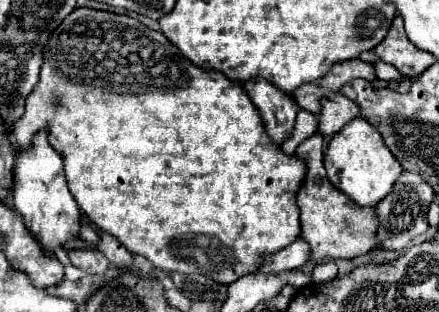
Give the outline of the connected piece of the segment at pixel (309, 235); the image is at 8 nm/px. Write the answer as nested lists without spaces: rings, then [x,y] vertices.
[[[315,132],[295,150],[295,156],[305,160],[307,166],[303,186],[295,196],[295,204],[301,208],[301,240],[309,244],[309,260],[315,264],[323,258],[357,258],[377,246],[375,210],[357,206],[329,182],[323,166],[323,140],[325,138]]]

